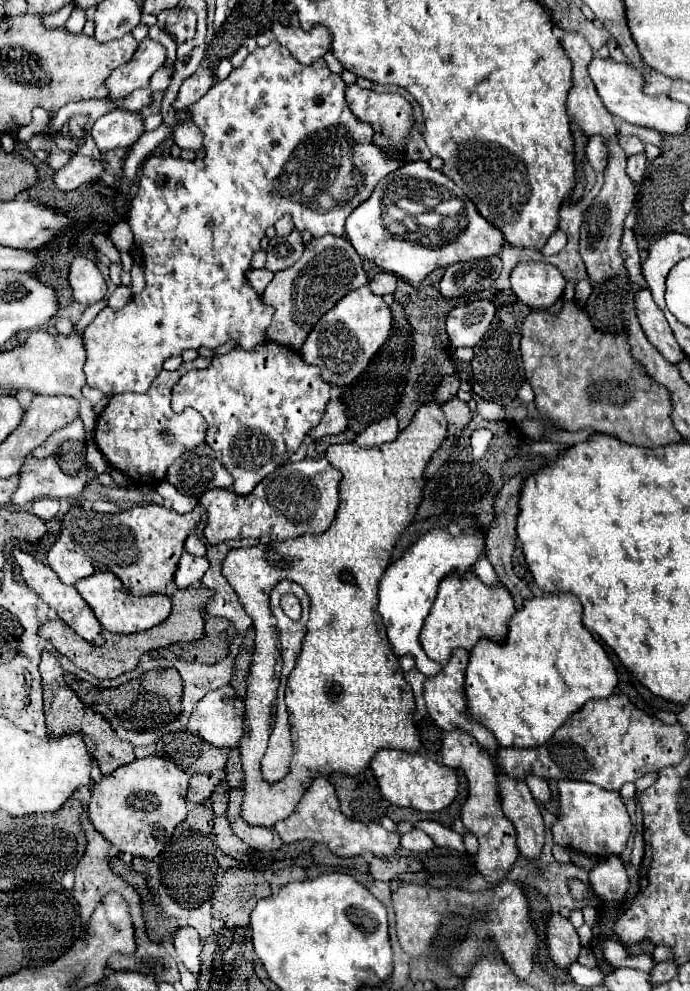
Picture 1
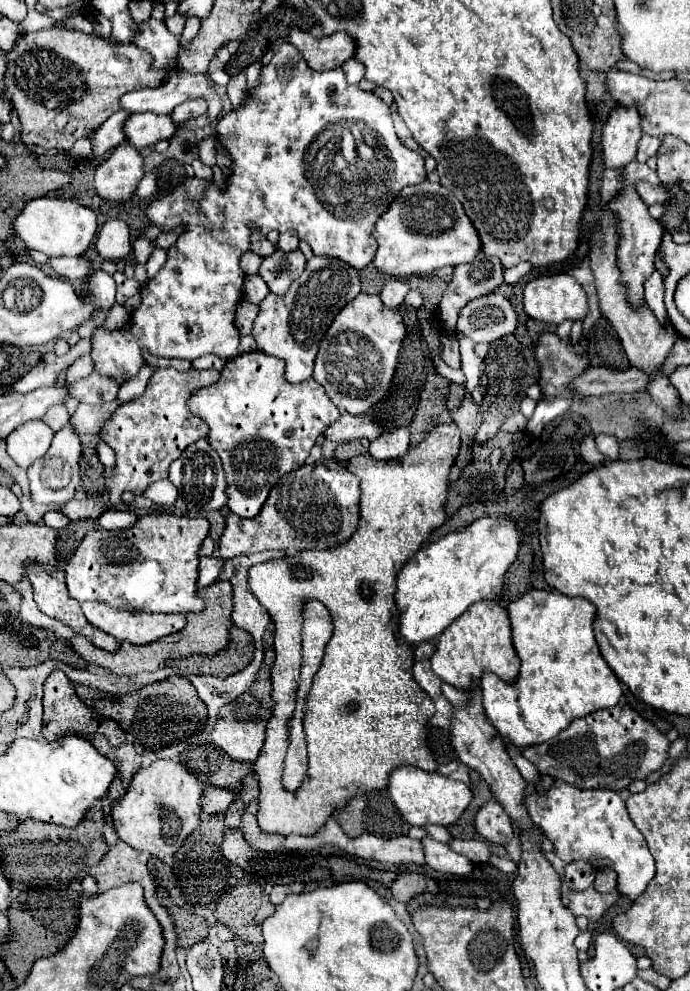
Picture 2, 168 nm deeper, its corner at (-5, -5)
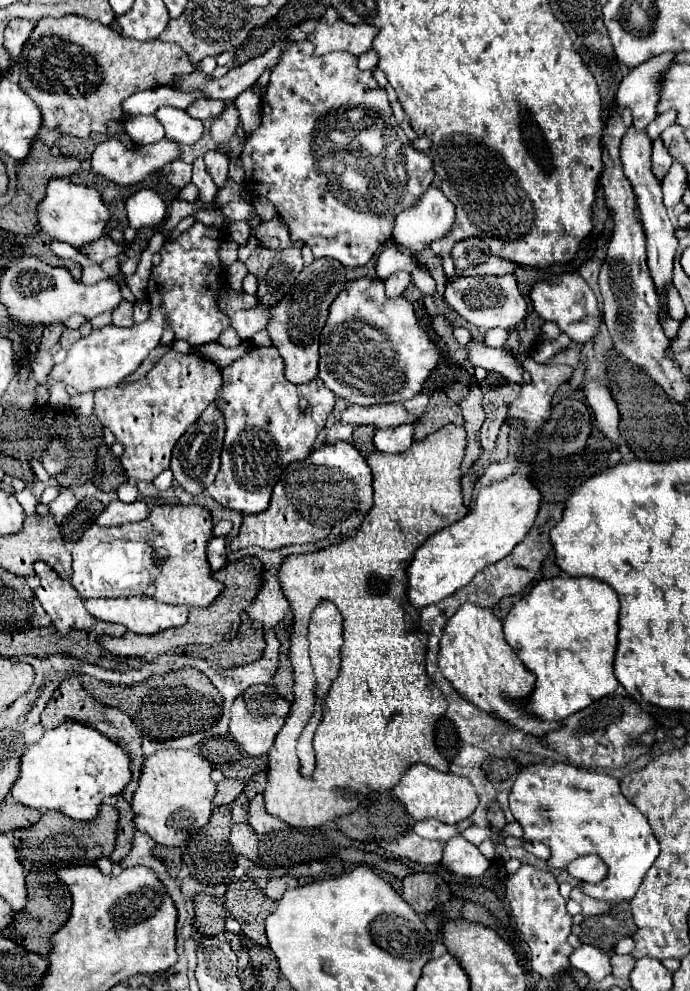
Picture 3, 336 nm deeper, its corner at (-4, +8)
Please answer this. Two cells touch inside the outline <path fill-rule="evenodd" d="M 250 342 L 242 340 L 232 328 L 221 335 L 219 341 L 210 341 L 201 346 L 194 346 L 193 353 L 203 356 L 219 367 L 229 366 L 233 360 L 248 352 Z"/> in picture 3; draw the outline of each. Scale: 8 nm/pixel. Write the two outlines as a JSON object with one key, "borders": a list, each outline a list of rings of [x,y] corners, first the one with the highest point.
{"borders":[[[[227,328],[227,331],[221,335],[219,343],[224,347],[235,349],[243,346],[246,341],[242,340],[232,328]]],[[[210,341],[201,346],[194,346],[193,353],[203,356],[204,359],[210,360],[219,367],[229,366],[233,360],[242,357],[248,352],[250,342],[246,342],[243,346],[235,349],[222,346],[219,341]]]]}

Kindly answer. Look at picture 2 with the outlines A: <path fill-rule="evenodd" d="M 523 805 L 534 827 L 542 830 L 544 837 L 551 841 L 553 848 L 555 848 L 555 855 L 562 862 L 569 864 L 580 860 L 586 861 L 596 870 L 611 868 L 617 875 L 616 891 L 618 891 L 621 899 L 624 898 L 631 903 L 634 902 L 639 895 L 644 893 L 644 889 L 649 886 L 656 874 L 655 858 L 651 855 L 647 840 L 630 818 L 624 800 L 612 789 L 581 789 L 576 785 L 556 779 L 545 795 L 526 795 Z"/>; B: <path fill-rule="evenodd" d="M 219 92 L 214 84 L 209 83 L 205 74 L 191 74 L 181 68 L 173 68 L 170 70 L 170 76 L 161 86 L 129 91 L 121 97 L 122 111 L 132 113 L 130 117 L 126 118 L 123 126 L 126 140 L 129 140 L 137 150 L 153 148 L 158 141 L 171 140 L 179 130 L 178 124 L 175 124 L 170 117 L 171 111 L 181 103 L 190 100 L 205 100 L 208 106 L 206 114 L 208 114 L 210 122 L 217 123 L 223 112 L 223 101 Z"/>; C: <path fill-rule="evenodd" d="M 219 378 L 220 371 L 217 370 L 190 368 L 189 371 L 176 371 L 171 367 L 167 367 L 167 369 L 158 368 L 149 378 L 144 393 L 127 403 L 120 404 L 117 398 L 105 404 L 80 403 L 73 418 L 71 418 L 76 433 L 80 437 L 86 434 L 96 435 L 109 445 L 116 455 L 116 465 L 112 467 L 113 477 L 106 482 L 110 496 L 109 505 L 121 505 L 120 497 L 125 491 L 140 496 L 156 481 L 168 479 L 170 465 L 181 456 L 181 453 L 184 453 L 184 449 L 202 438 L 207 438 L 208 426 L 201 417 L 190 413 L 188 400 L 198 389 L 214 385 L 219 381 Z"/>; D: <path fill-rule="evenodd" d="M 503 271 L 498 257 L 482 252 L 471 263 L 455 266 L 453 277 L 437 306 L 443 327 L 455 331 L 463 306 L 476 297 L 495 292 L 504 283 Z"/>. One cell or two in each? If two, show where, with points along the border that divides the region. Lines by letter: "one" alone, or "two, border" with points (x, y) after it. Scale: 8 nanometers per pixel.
A: one
B: two, border (132, 114), (135, 112), (152, 111), (169, 116)
C: two, border (120, 405), (100, 425), (97, 436)
D: one

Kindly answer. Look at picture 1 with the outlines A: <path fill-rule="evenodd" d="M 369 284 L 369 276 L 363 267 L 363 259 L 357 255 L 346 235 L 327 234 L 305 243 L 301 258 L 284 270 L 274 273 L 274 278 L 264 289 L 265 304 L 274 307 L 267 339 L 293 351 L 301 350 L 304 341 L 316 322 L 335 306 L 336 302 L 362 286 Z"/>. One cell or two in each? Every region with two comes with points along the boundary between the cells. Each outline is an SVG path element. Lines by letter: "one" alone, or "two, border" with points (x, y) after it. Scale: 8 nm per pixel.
A: one

